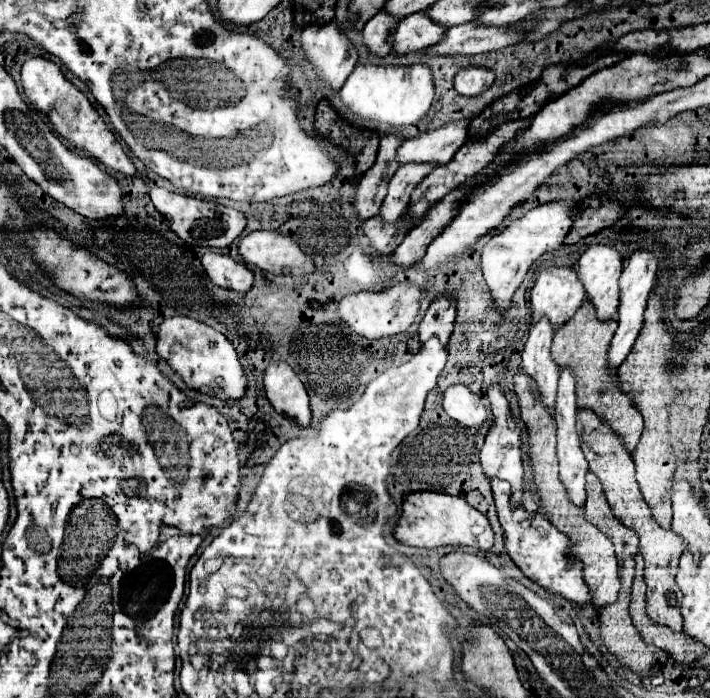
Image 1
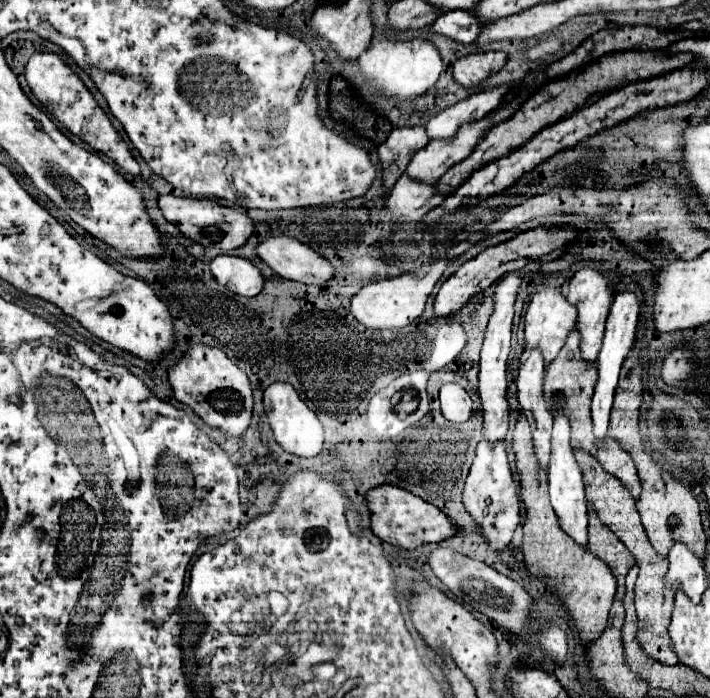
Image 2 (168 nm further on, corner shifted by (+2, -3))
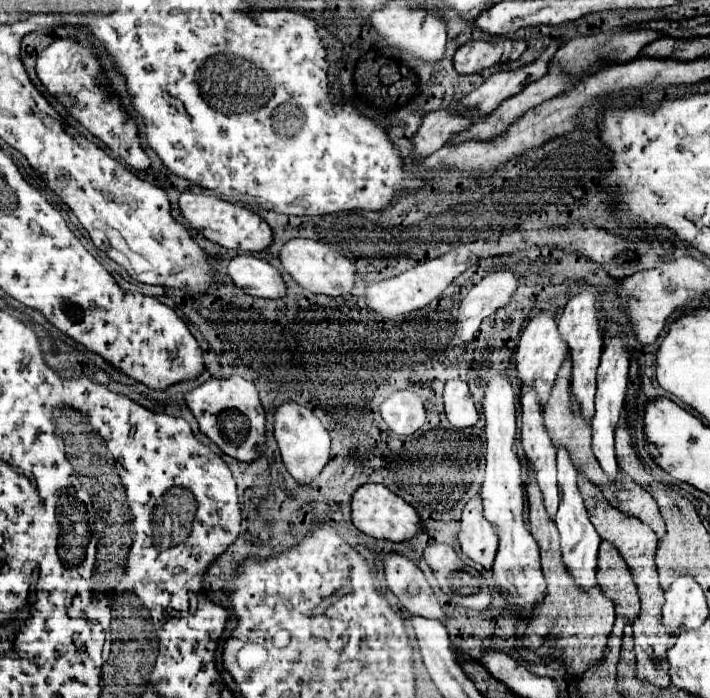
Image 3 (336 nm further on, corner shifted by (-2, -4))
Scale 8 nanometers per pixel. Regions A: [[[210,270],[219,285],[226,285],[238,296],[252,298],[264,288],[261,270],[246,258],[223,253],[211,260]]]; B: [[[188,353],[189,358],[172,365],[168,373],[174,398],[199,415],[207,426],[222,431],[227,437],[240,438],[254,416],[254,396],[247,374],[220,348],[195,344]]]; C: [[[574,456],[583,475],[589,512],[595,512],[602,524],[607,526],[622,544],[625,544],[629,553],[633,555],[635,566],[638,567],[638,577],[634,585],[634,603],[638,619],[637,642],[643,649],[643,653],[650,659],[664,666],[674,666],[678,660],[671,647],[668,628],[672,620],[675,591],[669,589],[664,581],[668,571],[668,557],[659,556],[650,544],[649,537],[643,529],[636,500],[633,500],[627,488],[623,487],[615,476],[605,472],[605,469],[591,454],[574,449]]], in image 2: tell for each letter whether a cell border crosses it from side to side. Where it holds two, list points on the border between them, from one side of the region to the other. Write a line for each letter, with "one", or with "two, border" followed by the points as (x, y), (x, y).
A: one
B: one
C: one

